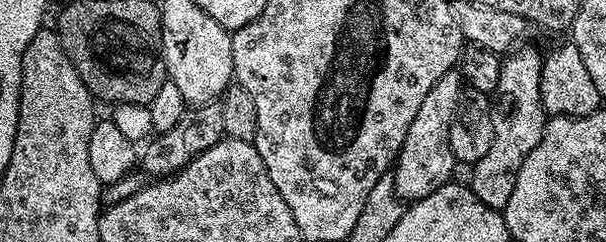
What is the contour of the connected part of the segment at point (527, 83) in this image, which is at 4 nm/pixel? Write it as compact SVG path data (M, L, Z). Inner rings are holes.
M522 49L502 58L499 86L493 93L493 143L485 155L470 170L469 188L489 207L500 211L513 195L513 183L517 183L517 171L521 163L541 143L545 114L539 98L539 73L543 70L543 57L535 49Z

